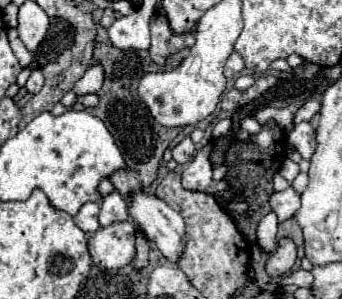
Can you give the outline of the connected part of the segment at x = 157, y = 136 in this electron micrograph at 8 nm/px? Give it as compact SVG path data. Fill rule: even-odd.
M96 43L90 65L102 65L104 67L104 85L102 89L96 93L100 103L96 107L84 107L82 103L74 103L76 109L86 109L90 115L102 119L108 127L108 131L114 135L124 159L126 159L126 167L122 171L114 171L114 175L110 175L108 179L114 183L116 191L124 197L128 197L132 191L138 191L142 187L148 187L154 179L156 179L156 171L158 165L162 161L162 153L172 145L172 141L178 137L178 133L182 129L168 129L162 127L154 121L154 117L150 115L148 107L140 101L138 97L138 81L150 73L150 71L160 71L160 69L172 69L182 61L182 51L174 53L164 65L158 65L150 59L148 51L122 51L116 49L110 43Z

